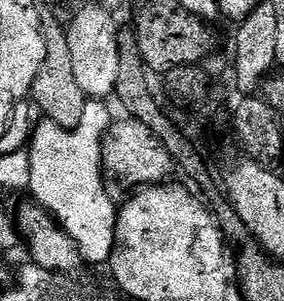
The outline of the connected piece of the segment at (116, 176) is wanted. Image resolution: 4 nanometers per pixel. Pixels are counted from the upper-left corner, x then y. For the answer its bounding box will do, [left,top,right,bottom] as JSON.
[102,117,174,193]

